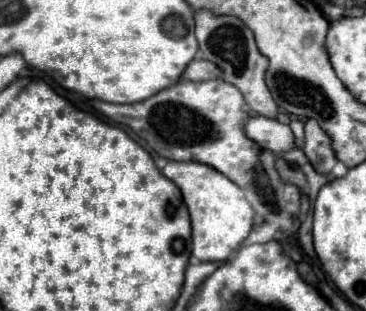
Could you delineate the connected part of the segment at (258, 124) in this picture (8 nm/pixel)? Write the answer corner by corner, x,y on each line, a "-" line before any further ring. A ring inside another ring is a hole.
252,116
244,124
246,134
256,140
262,148
268,148
276,154
288,152
294,148
294,134
290,126
274,120
274,118
264,118
264,116

